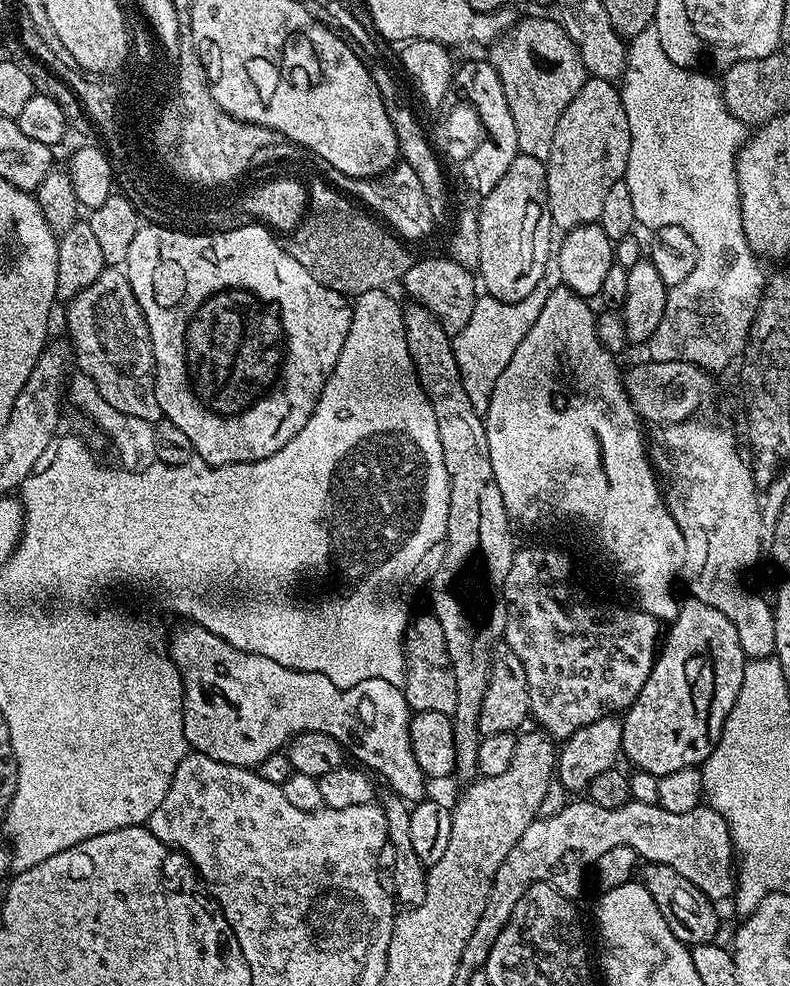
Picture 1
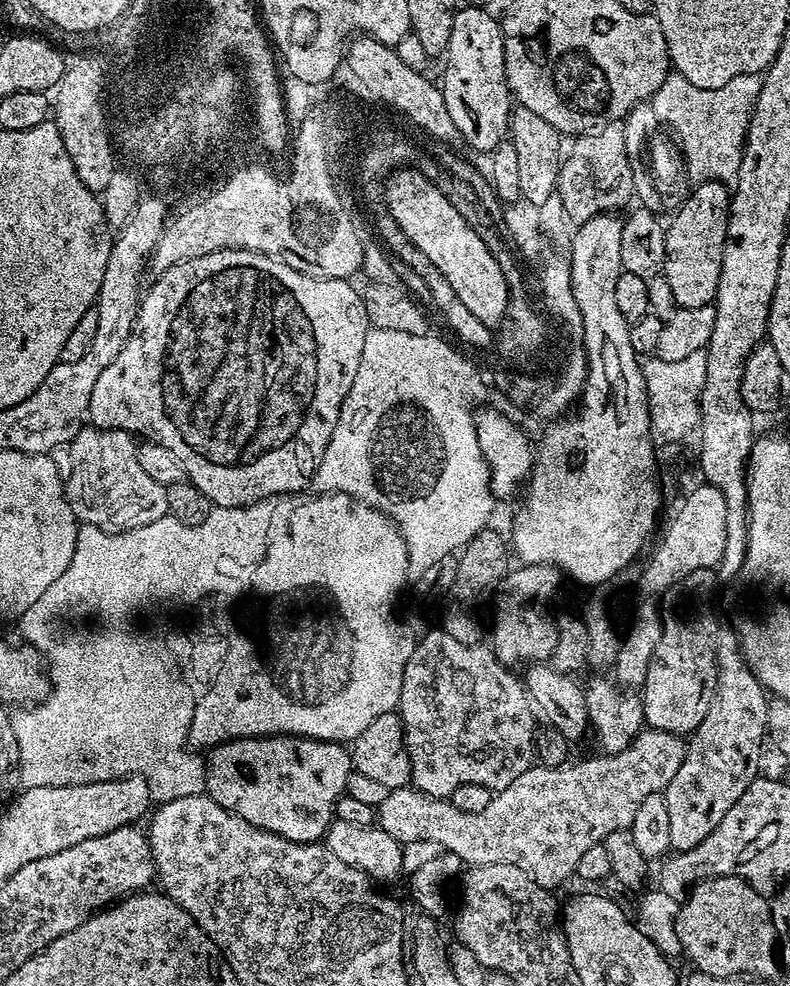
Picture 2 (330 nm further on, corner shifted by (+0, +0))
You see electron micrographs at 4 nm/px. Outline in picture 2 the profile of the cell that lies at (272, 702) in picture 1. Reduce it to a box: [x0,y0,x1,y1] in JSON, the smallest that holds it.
[204,736,352,844]

